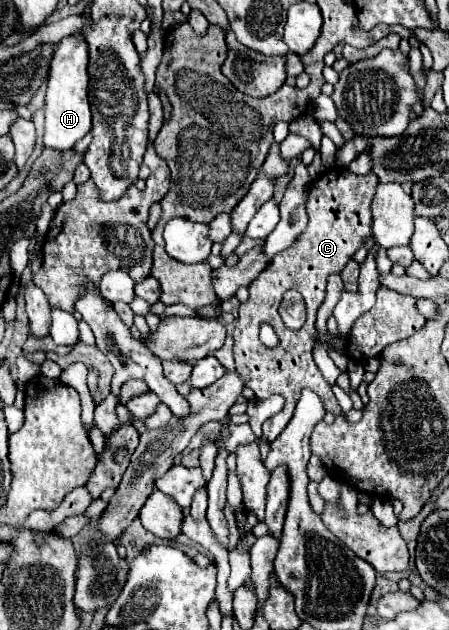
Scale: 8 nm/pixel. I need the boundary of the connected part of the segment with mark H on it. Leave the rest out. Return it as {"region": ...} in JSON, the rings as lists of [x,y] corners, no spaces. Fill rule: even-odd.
{"region":[[[82,35],[64,37],[54,53],[50,75],[48,75],[48,89],[44,99],[44,139],[42,145],[48,149],[70,151],[76,141],[80,141],[92,129],[90,117],[90,103],[88,103],[88,47],[84,45]]]}

